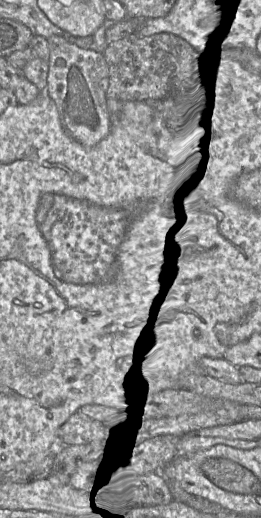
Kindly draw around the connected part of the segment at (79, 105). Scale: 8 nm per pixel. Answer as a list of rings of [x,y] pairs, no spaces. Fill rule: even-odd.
[[[64,36],[47,38],[49,58],[46,90],[55,102],[62,125],[70,137],[87,148],[100,142],[110,130],[106,103],[108,66],[102,53],[83,49],[68,42]]]

